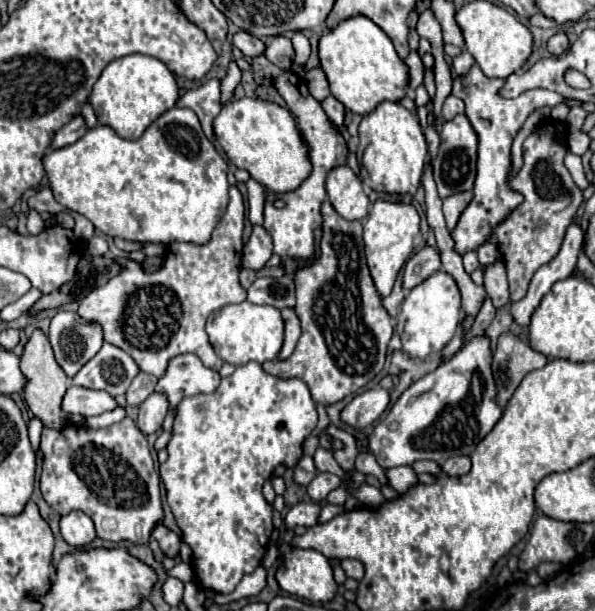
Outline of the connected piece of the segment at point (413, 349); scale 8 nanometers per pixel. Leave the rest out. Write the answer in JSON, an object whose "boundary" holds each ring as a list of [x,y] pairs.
{"boundary":[[[439,270],[431,274],[427,280],[411,288],[401,304],[397,334],[403,342],[403,352],[411,358],[427,358],[433,352],[439,352],[455,334],[457,324],[461,320],[461,292],[451,274]]]}

